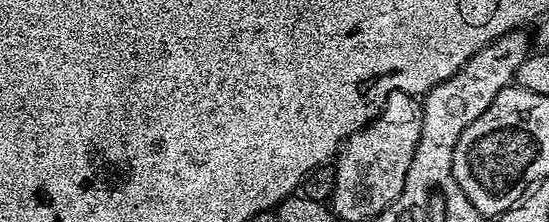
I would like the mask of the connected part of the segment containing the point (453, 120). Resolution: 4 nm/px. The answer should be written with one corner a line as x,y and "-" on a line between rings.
522,29
504,33
499,39
480,49
480,53
473,55
455,75
448,77
448,81
426,92
421,100
422,124
426,127
426,131
434,131
434,139
418,143
412,161
414,175
446,175
446,171
452,174
452,153
456,149
456,141
460,141
460,133
464,133
464,129
468,129
468,125
472,125
472,121
476,121
476,117
480,117
480,113
484,113
484,109
488,109
488,105
496,101
496,97
503,89
515,82
520,65
524,65
526,58
532,54
532,39
529,34
525,35
526,33

